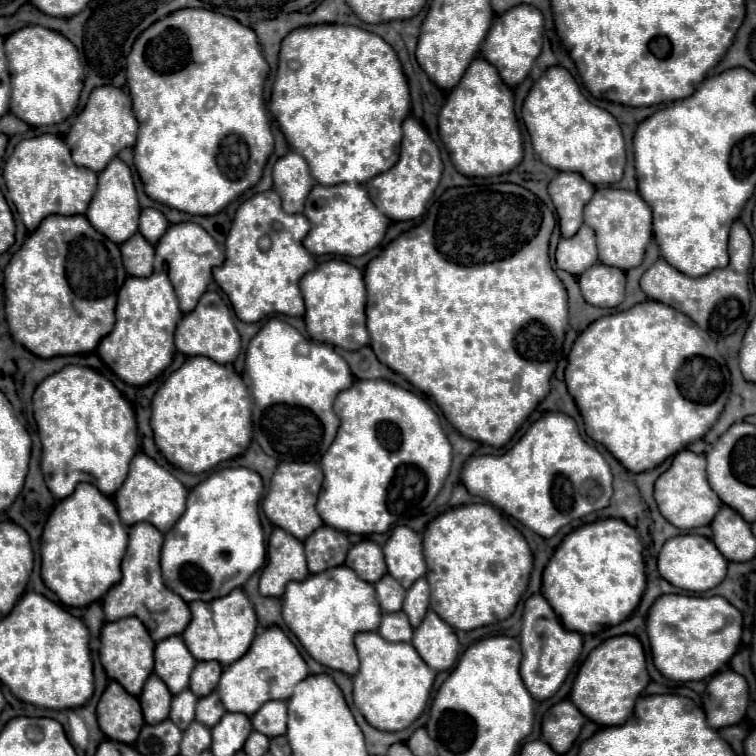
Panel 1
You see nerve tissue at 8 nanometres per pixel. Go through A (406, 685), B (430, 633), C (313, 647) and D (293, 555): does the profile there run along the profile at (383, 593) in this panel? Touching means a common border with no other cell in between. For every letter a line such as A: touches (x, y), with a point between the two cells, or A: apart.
A: apart
B: apart
C: touches (377, 598)
D: apart

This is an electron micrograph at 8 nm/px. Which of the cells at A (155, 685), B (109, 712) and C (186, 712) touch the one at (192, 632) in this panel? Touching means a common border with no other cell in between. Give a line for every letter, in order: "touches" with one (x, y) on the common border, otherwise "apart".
A: apart
B: apart
C: apart

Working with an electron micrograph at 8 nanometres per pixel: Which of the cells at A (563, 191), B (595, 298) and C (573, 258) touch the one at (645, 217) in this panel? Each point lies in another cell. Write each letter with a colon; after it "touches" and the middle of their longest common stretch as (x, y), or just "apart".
A: touches (586, 204)
B: touches (611, 266)
C: touches (595, 239)

